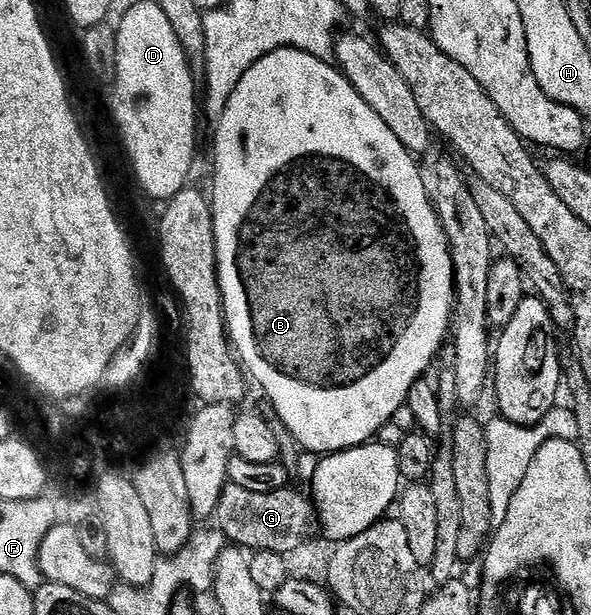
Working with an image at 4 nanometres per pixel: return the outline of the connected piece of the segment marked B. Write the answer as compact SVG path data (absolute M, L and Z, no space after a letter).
M277 49L264 59L260 59L251 69L236 83L236 91L228 99L224 107L222 117L216 123L218 129L214 133L214 193L212 192L212 208L214 210L214 242L216 243L216 259L218 260L218 286L222 292L222 312L226 319L228 336L244 366L245 372L258 380L260 388L266 392L266 397L270 400L270 405L275 409L277 420L281 421L287 433L303 450L317 455L329 455L332 453L341 453L343 449L354 449L357 445L365 445L374 437L382 428L389 426L396 411L407 404L412 387L417 381L423 380L427 376L426 372L430 369L430 364L434 361L434 356L442 349L442 343L447 342L448 334L452 329L452 314L454 312L454 264L450 248L446 242L446 236L442 230L442 224L438 221L438 212L434 210L434 204L430 201L430 196L426 193L426 188L422 182L422 170L415 154L410 153L388 131L388 123L360 99L360 95L352 87L352 83L341 71L339 71L329 60L313 57L299 49Z

